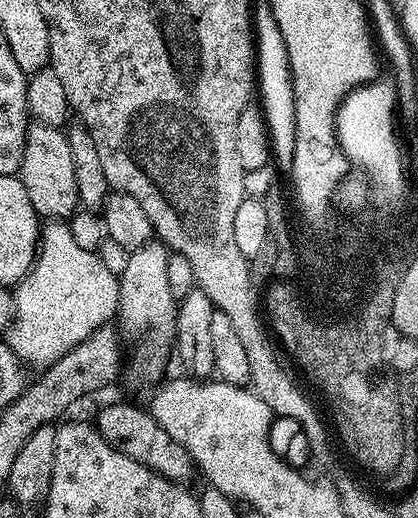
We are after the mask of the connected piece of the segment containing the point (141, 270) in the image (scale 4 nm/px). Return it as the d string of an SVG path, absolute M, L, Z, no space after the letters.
M151 238L147 244L129 253L127 266L118 277L116 328L124 337L125 343L134 347L134 353L131 356L129 353L128 356L128 372L130 368L130 376L138 384L154 386L163 379L166 347L174 344L174 323L178 317L178 309L176 298L168 287L170 253L170 249L161 240Z

